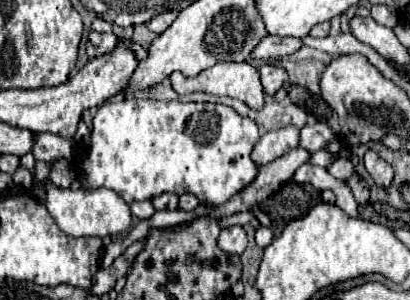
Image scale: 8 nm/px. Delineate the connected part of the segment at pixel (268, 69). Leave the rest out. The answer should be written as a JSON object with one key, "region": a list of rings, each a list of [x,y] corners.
{"region":[[[263,64],[259,68],[259,74],[261,74],[261,84],[265,88],[265,94],[271,94],[271,96],[287,82],[287,72],[275,64]]]}

